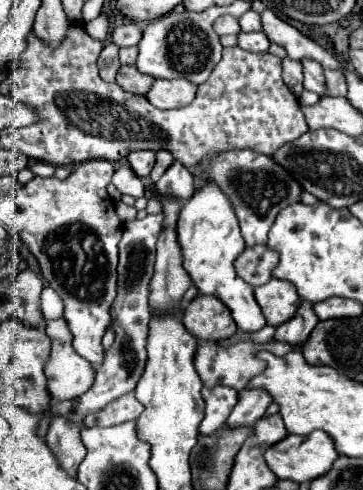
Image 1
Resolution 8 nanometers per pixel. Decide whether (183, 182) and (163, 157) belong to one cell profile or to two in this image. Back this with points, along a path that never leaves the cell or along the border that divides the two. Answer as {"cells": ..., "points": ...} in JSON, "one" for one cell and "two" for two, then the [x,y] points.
{"cells":"two","points":[[154,184],[163,176],[167,168],[174,162],[174,159]]}

